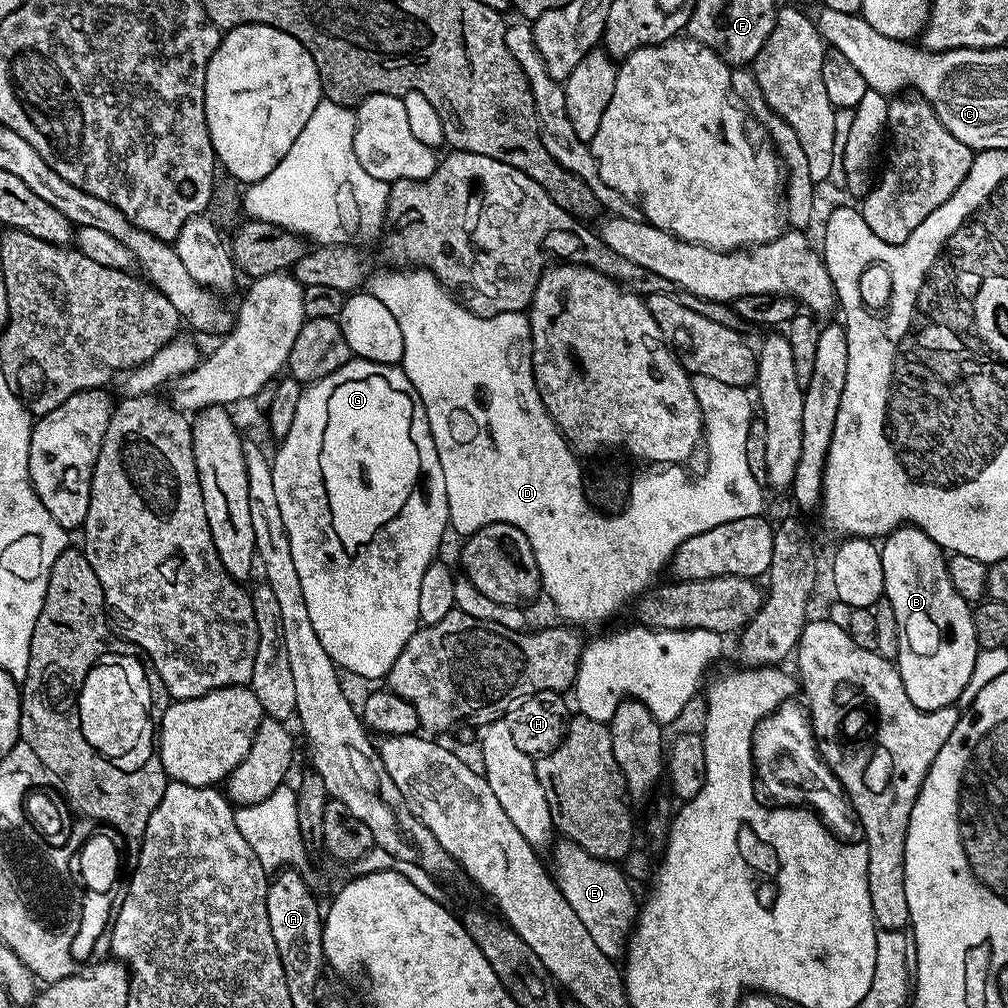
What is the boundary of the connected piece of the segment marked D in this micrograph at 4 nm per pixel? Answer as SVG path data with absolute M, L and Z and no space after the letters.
M412 266L407 270L388 271L392 272L373 271L366 281L366 290L370 294L374 294L374 298L378 298L378 302L383 302L388 307L390 314L394 314L395 320L398 321L398 330L402 330L402 346L404 347L402 367L404 373L410 378L414 390L422 398L426 418L430 422L430 434L434 438L434 446L438 450L438 458L442 462L442 474L446 478L448 522L451 531L453 533L456 531L460 538L467 538L478 531L480 527L490 523L509 523L510 526L516 526L525 534L526 538L529 539L530 546L533 547L534 558L537 559L538 570L541 574L543 595L548 595L552 599L553 606L560 611L560 616L564 619L561 621L577 626L576 624L588 624L591 620L606 619L611 612L618 611L628 599L631 601L649 591L651 584L648 583L651 582L652 576L658 575L663 568L665 571L669 567L672 556L678 550L678 546L682 542L686 542L686 538L690 538L694 534L702 534L702 530L722 526L722 522L759 516L765 511L763 509L765 489L758 482L754 482L754 474L750 474L750 466L746 462L746 434L750 434L750 426L754 419L754 400L748 388L729 386L726 382L717 382L715 378L706 378L706 374L692 376L694 398L698 398L700 409L704 415L702 444L705 449L708 447L708 465L705 466L704 473L696 481L692 481L688 480L687 474L684 473L685 469L680 466L660 466L655 470L648 470L652 472L631 481L628 507L623 512L615 514L597 512L584 496L584 476L582 471L580 472L579 464L581 461L578 459L577 453L572 451L572 445L569 444L568 439L561 434L556 423L550 418L550 414L538 394L538 386L534 382L534 370L532 369L531 319L524 312L476 316L440 283L434 273L426 268Z

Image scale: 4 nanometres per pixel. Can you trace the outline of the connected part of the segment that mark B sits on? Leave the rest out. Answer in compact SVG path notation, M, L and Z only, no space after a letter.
M901 526L894 531L889 532L883 537L882 543L879 545L880 557L882 558L882 578L884 579L884 596L890 602L890 606L894 606L894 618L900 627L900 649L894 661L900 670L902 678L902 686L906 686L906 694L910 698L910 702L914 702L914 706L918 706L918 710L923 712L933 712L934 710L942 710L943 708L953 707L957 703L956 699L962 697L968 691L968 683L970 682L970 674L974 674L974 662L976 661L976 639L974 638L974 622L972 621L972 608L964 599L962 594L958 594L958 590L954 590L954 582L950 582L950 574L948 573L948 561L944 549L938 547L934 542L934 538L927 536L921 528L913 528L911 526Z

